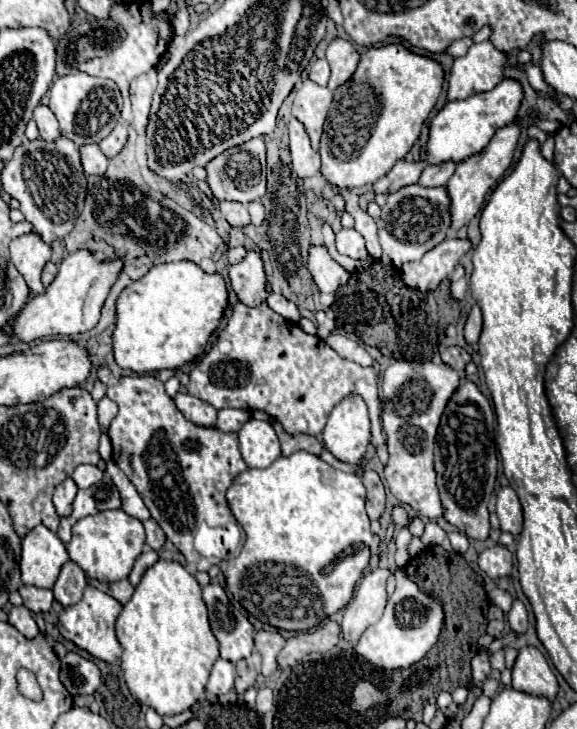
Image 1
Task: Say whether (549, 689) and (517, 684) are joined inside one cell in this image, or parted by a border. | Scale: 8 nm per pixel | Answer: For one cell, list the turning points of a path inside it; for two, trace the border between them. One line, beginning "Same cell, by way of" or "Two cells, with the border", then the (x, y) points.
Same cell, by way of (533, 682)

